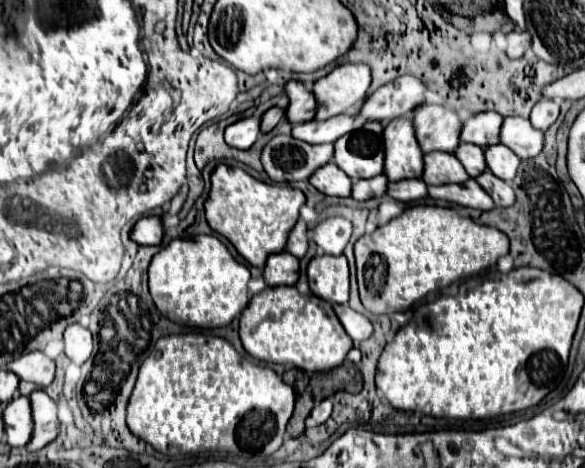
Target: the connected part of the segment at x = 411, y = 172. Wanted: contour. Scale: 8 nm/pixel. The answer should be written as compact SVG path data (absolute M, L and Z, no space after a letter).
M410 116L396 118L384 128L384 176L388 180L420 178L422 158Z

